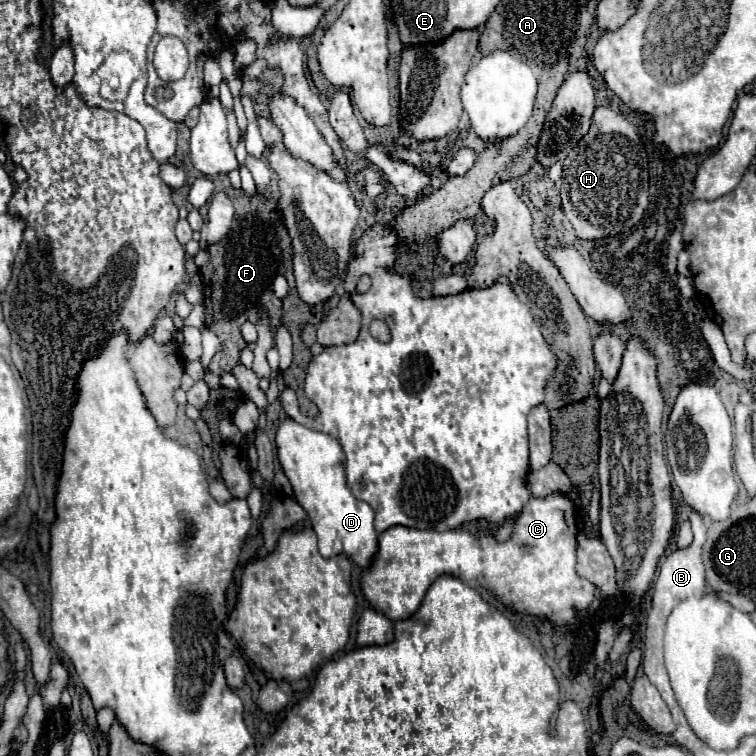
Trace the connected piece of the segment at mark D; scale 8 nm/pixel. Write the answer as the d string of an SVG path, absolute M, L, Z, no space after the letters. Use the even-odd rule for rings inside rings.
M294 420L280 424L276 432L278 460L288 476L296 502L306 510L314 532L318 534L318 548L324 558L346 554L356 566L368 570L378 552L378 534L374 530L374 512L368 504L356 500L348 492L344 478L344 454L336 440L326 438L324 432L310 430Z

